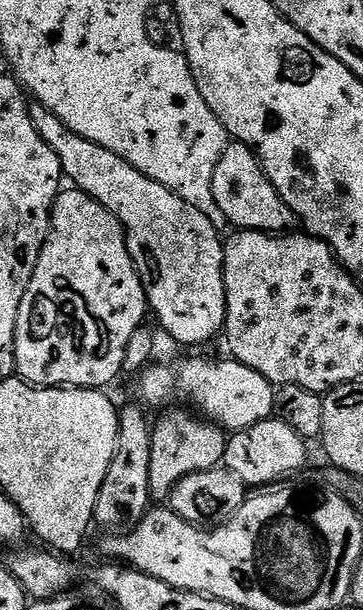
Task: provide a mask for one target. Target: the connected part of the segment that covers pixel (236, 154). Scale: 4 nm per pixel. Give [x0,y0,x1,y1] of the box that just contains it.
[213,143,298,235]

